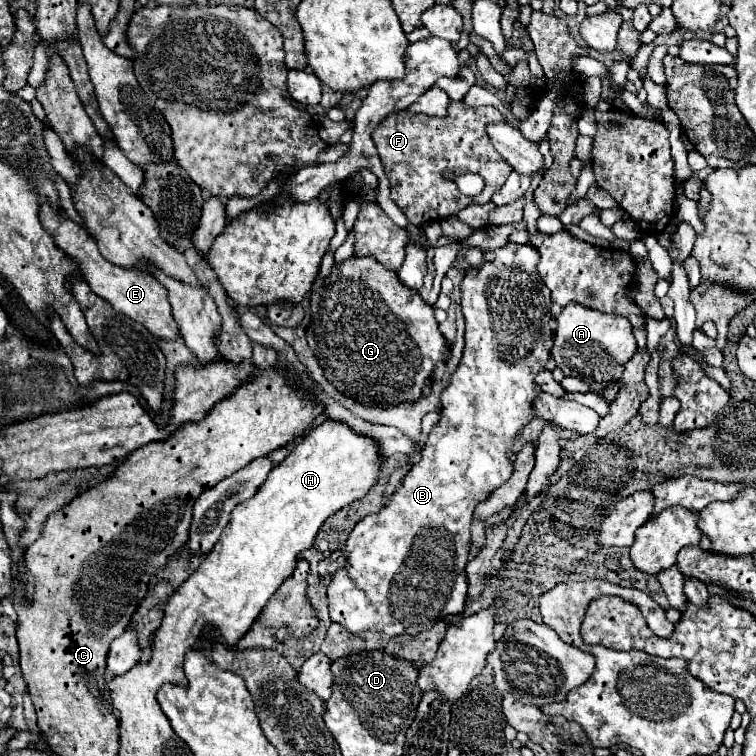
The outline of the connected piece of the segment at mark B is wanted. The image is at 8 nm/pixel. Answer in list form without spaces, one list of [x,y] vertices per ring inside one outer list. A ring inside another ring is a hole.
[[[508,243],[500,249],[492,249],[484,253],[484,265],[478,267],[472,275],[470,269],[466,271],[466,277],[462,281],[462,313],[466,319],[466,347],[464,347],[464,355],[462,361],[456,369],[456,373],[450,379],[450,385],[444,389],[440,401],[442,401],[442,411],[440,411],[440,421],[432,427],[426,447],[422,447],[418,459],[414,461],[412,469],[406,473],[402,487],[392,495],[392,501],[382,507],[378,513],[364,517],[350,533],[348,541],[346,541],[346,569],[342,571],[342,577],[338,577],[338,573],[332,577],[330,585],[328,585],[328,607],[330,607],[330,617],[336,623],[342,623],[344,629],[348,629],[350,633],[360,633],[360,631],[380,631],[386,633],[390,637],[394,635],[402,635],[402,633],[410,633],[416,635],[420,631],[430,629],[434,623],[438,623],[440,619],[444,619],[446,615],[456,615],[464,611],[466,605],[466,561],[468,561],[468,551],[470,551],[470,523],[472,523],[472,513],[474,507],[484,501],[496,487],[500,487],[504,481],[510,479],[512,471],[514,471],[514,461],[512,461],[512,445],[514,439],[518,437],[518,433],[522,431],[524,425],[528,425],[536,413],[534,413],[534,399],[542,393],[540,385],[534,381],[536,375],[540,371],[546,369],[546,363],[550,359],[550,351],[546,349],[546,341],[552,337],[552,327],[548,325],[552,321],[552,301],[550,301],[550,291],[548,289],[536,289],[536,285],[542,285],[542,279],[538,275],[538,265],[540,261],[540,253],[536,247],[532,247],[530,243],[526,245],[518,245],[518,243]]]

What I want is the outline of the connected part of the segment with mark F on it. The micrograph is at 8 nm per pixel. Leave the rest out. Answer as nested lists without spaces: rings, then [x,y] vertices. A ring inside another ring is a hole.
[[[450,101],[446,117],[412,115],[398,111],[388,115],[374,129],[372,141],[390,179],[390,197],[406,213],[410,223],[424,226],[438,217],[446,219],[456,215],[468,203],[488,203],[494,191],[504,185],[512,165],[502,161],[500,153],[494,149],[494,145],[490,145],[490,137],[486,133],[488,123],[498,121],[504,121],[504,117],[496,107],[468,107],[464,101]],[[446,171],[454,175],[478,173],[486,181],[486,187],[480,195],[466,197],[464,193],[460,193],[454,179],[444,177]]]

